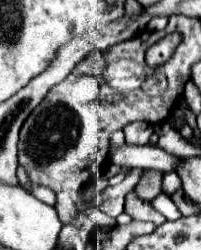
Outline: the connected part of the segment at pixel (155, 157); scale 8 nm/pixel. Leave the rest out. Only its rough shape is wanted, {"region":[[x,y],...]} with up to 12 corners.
{"region":[[123,144],[111,160],[127,168],[175,172],[183,160],[159,146]]}

